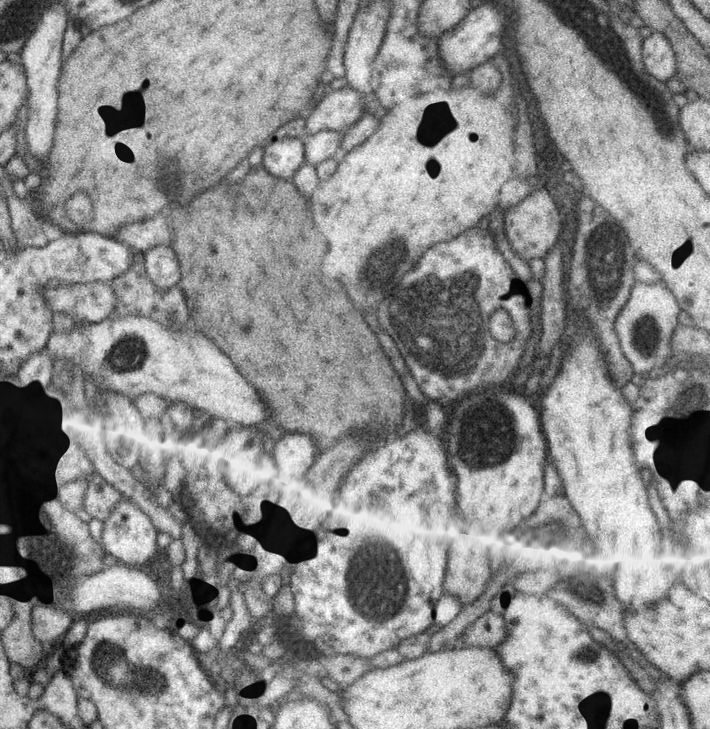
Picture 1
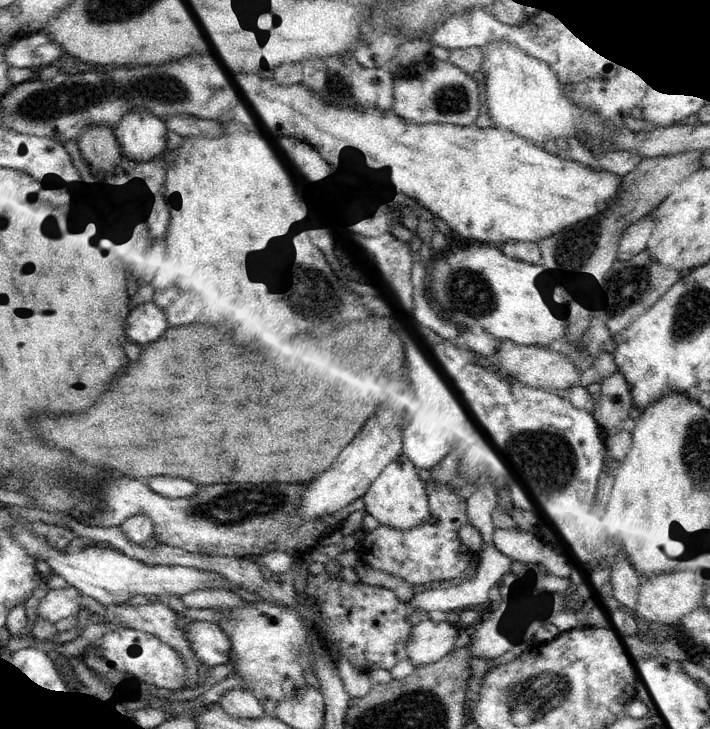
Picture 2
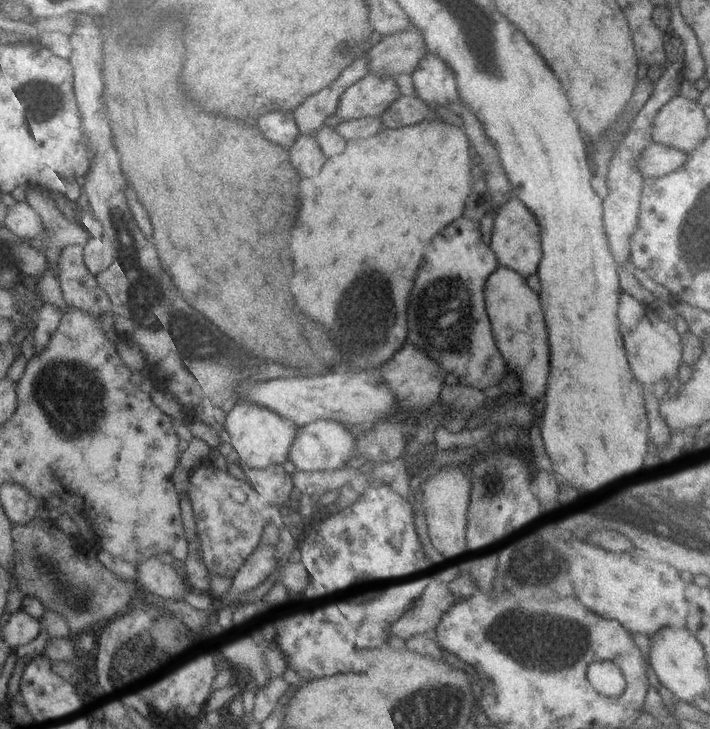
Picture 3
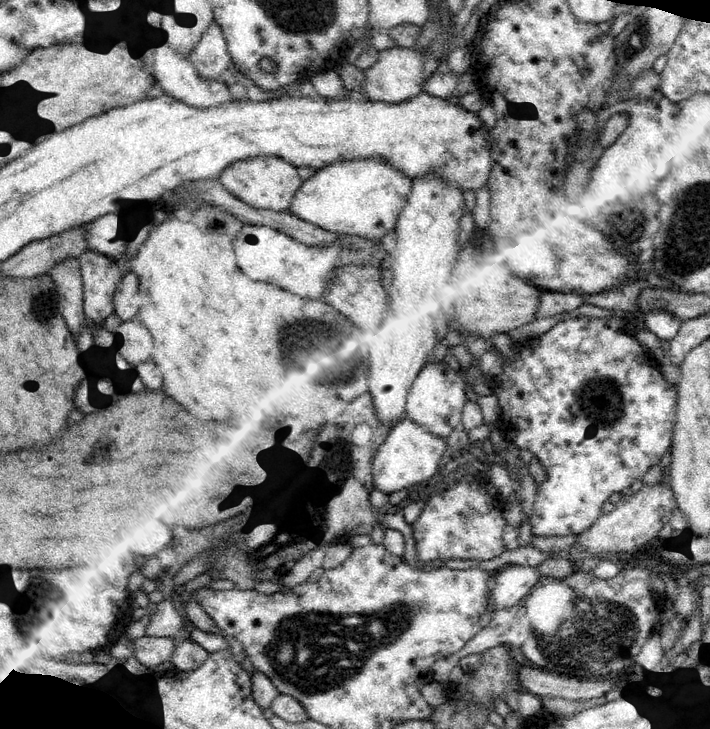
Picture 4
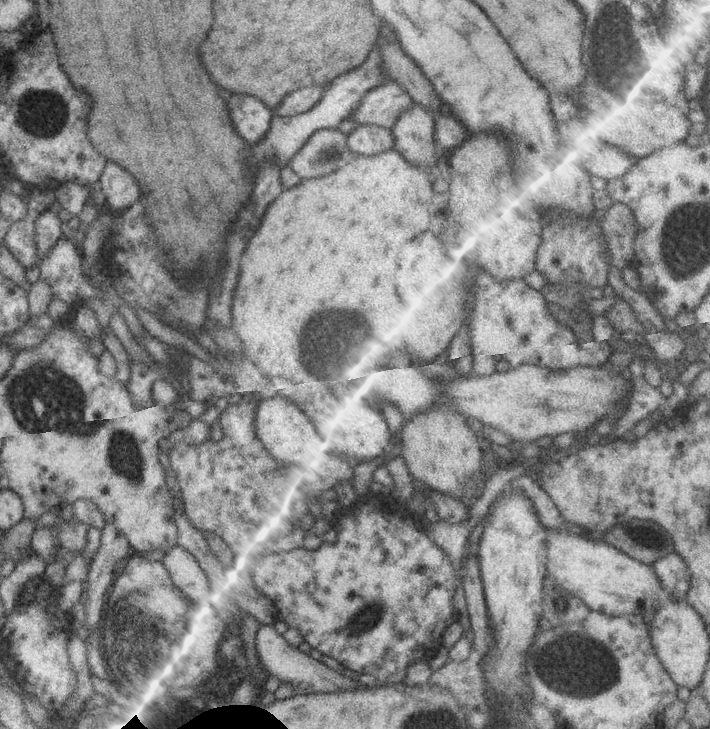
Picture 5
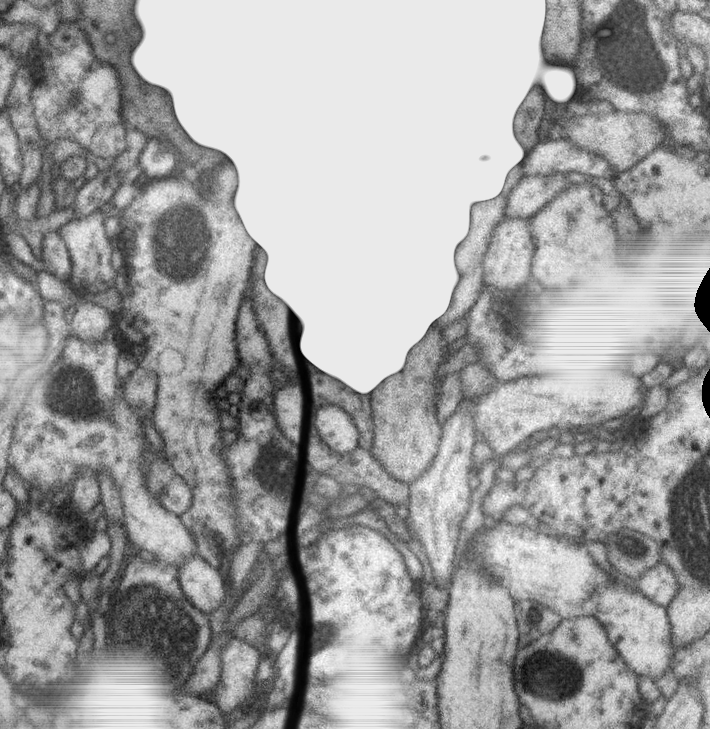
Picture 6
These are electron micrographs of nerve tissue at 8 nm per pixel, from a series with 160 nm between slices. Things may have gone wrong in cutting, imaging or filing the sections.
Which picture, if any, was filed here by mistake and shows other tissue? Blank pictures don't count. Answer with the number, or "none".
none

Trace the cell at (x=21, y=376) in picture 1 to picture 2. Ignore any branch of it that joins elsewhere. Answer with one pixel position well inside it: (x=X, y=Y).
(x=210, y=643)

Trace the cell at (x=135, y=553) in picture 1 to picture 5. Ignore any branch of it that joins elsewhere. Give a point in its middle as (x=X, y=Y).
(x=185, y=572)

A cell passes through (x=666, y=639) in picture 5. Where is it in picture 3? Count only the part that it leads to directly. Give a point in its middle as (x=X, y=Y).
(x=677, y=658)

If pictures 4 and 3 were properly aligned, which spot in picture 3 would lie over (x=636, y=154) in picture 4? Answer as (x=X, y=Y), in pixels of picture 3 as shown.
(x=613, y=571)

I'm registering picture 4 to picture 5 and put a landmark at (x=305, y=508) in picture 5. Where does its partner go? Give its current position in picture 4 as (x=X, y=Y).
(x=496, y=457)

